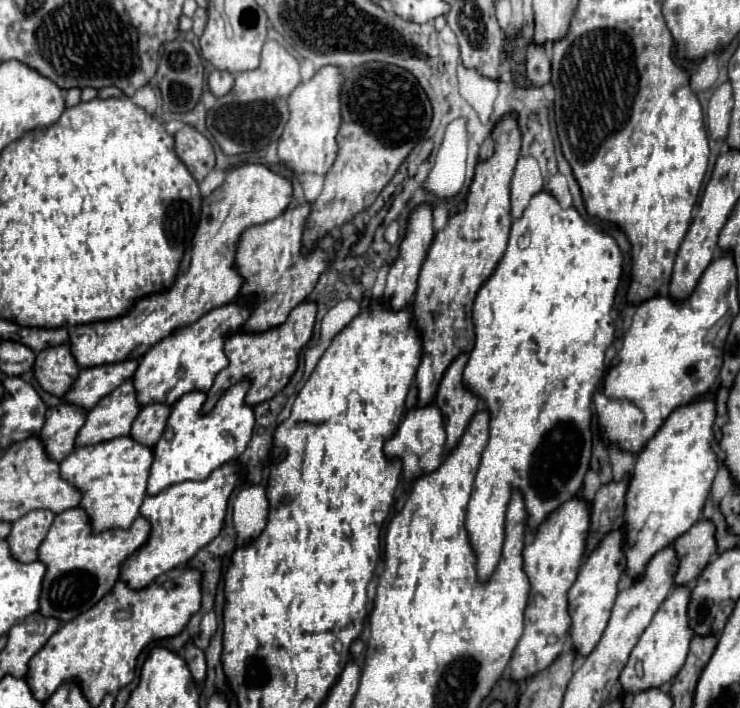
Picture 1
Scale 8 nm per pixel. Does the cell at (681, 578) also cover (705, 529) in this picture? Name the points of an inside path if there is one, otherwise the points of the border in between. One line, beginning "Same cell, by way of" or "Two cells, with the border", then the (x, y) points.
Same cell, by way of (693, 552)

